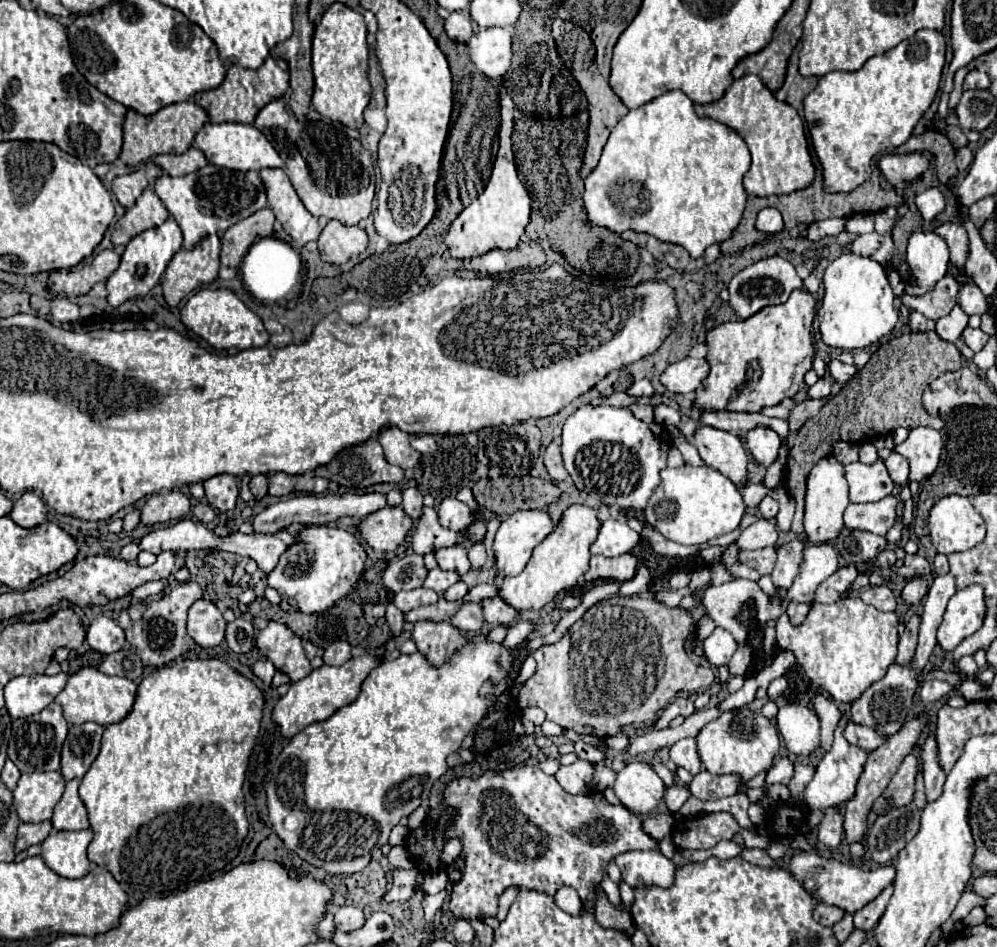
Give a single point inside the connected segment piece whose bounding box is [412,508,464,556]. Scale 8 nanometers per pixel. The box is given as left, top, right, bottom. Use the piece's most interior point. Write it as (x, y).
(429, 535)

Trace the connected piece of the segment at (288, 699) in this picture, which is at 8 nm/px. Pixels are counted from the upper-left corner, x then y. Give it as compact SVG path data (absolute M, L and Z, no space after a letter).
M366 654L360 658L352 658L342 666L326 666L324 664L322 668L312 670L306 678L290 684L288 694L282 696L272 710L272 722L278 726L282 738L288 740L294 734L298 734L300 730L304 730L306 726L310 726L314 722L322 722L322 720L330 718L338 708L354 702L356 696L360 694L360 686L364 682L364 678L378 664L380 664L380 660Z

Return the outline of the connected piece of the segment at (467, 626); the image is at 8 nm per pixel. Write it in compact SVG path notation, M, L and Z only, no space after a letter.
M464 604L462 610L458 610L458 614L450 620L456 628L460 628L462 632L480 632L484 628L484 610L482 610L482 616L480 616L480 604Z

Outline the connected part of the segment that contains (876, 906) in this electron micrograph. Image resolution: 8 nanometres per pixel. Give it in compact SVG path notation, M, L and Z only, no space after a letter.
M888 886L884 888L872 902L868 902L862 910L854 912L854 926L856 928L862 928L862 930L872 930L876 926L876 922L880 920L880 916L884 914L886 906L888 906L888 900L892 896L892 890L894 886Z

